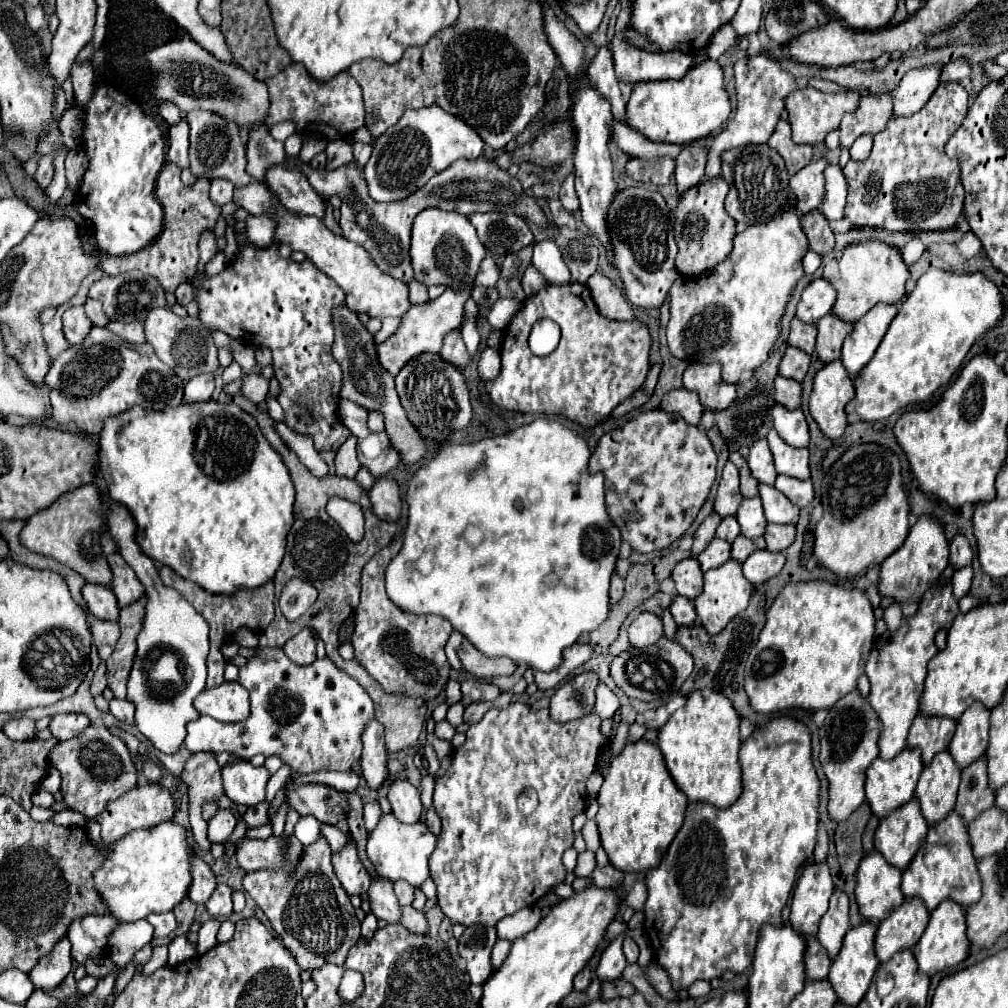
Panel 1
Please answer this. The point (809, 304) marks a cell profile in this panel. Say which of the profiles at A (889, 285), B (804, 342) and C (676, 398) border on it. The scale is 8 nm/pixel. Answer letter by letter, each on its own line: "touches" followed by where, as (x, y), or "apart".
A: touches (835, 294)
B: touches (804, 322)
C: apart

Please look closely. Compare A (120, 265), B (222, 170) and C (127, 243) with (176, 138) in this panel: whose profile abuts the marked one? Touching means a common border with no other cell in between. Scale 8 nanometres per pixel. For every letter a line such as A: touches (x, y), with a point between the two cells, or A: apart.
A: touches (173, 163)
B: touches (189, 141)
C: touches (165, 150)

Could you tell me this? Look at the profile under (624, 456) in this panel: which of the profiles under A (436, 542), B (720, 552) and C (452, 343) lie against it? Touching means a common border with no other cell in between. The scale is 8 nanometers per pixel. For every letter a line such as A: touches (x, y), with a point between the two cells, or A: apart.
A: touches (604, 497)
B: apart
C: apart

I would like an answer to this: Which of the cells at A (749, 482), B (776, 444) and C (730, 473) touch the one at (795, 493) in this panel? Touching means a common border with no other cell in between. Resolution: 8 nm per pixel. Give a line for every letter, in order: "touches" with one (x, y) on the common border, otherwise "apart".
A: apart
B: touches (794, 477)
C: apart

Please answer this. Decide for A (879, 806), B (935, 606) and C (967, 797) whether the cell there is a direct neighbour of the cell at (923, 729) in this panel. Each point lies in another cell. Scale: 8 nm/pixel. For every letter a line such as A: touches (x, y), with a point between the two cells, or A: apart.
A: touches (919, 751)
B: touches (909, 728)
C: apart

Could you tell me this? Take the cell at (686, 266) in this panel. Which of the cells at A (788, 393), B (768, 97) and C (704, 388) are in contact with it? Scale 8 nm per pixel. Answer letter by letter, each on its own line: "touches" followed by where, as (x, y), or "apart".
A: apart
B: touches (712, 178)
C: apart

